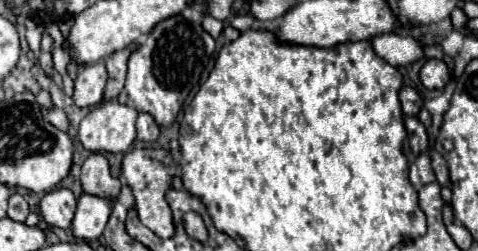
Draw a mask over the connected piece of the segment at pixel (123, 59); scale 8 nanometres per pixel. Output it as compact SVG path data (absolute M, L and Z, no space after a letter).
M138 45L126 47L124 51L116 51L114 55L110 55L106 59L106 69L108 69L108 85L106 85L106 93L104 99L116 99L120 89L124 87L126 81L126 63L128 63L128 53L132 53L132 49L136 49Z

